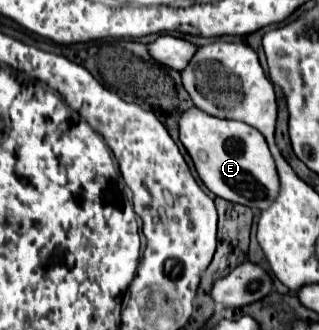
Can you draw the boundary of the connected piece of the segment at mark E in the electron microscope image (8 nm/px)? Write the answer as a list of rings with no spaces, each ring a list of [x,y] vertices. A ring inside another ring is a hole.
[[[192,106],[180,112],[180,142],[188,150],[200,180],[216,196],[254,210],[268,208],[278,192],[276,166],[264,136],[252,126],[238,120],[224,120]]]

